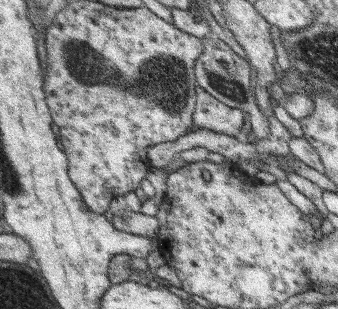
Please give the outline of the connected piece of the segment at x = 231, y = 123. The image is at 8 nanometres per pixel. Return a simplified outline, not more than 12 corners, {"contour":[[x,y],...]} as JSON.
{"contour":[[195,85],[189,133],[242,137],[245,114]]}

